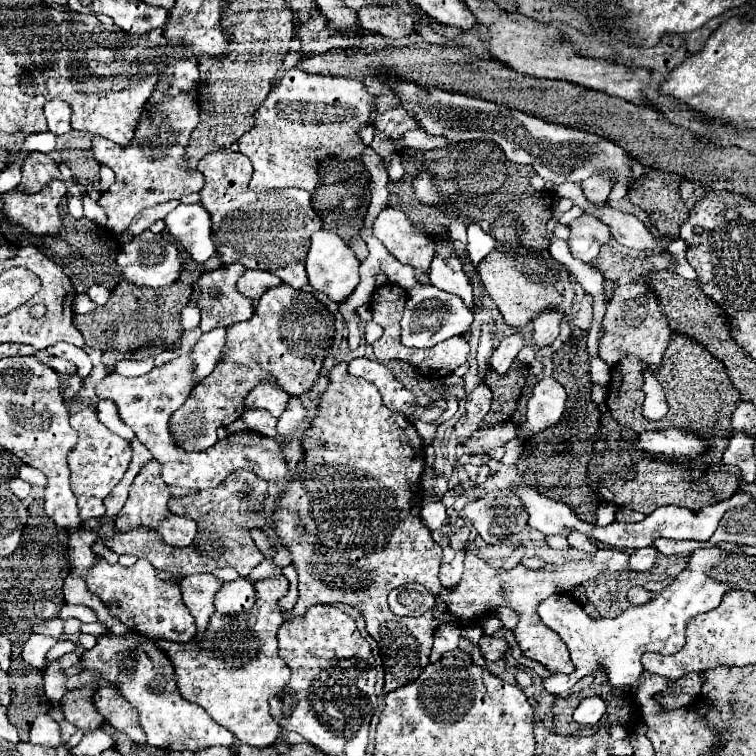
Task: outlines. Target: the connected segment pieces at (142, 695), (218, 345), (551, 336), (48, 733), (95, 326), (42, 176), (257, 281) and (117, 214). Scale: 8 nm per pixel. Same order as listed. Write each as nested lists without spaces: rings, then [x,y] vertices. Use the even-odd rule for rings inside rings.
[[[129,632],[125,636],[103,634],[97,638],[97,644],[85,652],[83,666],[85,670],[79,676],[69,678],[67,688],[73,690],[89,684],[91,680],[107,680],[139,710],[139,722],[151,746],[163,748],[167,752],[197,752],[209,746],[231,746],[235,742],[235,736],[227,728],[217,724],[205,708],[181,696],[175,684],[173,662],[151,638],[145,638],[137,632]]]
[[[225,328],[209,330],[195,344],[193,362],[195,362],[197,382],[201,382],[217,366],[217,358],[221,356],[221,350],[225,348],[225,332],[227,332]]]
[[[547,308],[543,310],[535,322],[533,322],[533,340],[537,346],[547,346],[551,344],[557,336],[559,336],[559,328],[561,328],[561,320],[563,320],[563,312],[559,312],[557,308]]]
[[[48,713],[38,714],[30,729],[29,742],[53,748],[60,746],[60,725]]]
[[[177,280],[177,282],[173,282],[173,284],[165,286],[165,288],[147,288],[147,286],[133,286],[129,282],[119,282],[105,306],[95,308],[91,314],[83,314],[83,316],[75,314],[73,316],[73,324],[83,334],[85,344],[91,346],[91,348],[99,348],[99,350],[107,350],[107,346],[113,346],[115,350],[129,352],[129,350],[141,348],[141,346],[145,346],[149,342],[155,342],[155,340],[161,340],[165,346],[171,346],[181,336],[181,310],[187,306],[189,296],[191,296],[191,286],[181,282],[181,280]],[[107,330],[113,332],[113,342],[107,344],[107,346],[101,346],[99,344],[99,336],[103,332],[107,332]]]
[[[27,152],[21,158],[21,182],[17,186],[19,192],[37,194],[51,180],[59,176],[59,164],[43,152]]]
[[[247,270],[239,282],[237,282],[237,290],[251,298],[251,300],[259,300],[261,294],[269,288],[269,286],[279,286],[279,278],[269,274],[269,272],[259,272],[259,270]]]
[[[181,92],[167,102],[161,102],[161,106],[155,106],[153,112],[141,114],[135,138],[127,148],[121,148],[105,138],[93,138],[93,154],[97,162],[115,170],[115,182],[101,196],[101,208],[107,214],[107,226],[115,234],[125,232],[141,210],[161,202],[179,200],[181,196],[199,192],[203,188],[201,172],[185,166],[185,146],[189,144],[197,122],[197,100],[193,100],[187,92]]]

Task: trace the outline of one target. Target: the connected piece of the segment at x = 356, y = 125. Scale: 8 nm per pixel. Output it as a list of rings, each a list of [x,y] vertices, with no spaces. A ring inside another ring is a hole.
[[[291,68],[277,88],[273,88],[265,102],[257,110],[255,126],[239,138],[239,152],[249,156],[253,162],[253,180],[249,188],[255,192],[271,188],[301,188],[313,192],[321,182],[319,164],[327,158],[337,160],[359,160],[365,152],[365,144],[359,132],[369,124],[369,116],[375,110],[375,96],[369,94],[367,86],[357,78],[331,78],[307,74],[299,68]]]

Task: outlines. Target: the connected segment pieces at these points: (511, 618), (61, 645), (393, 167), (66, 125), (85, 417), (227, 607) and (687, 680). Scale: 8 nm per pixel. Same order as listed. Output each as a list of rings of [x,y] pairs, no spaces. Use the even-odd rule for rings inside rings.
[[[499,608],[499,610],[495,610],[495,616],[497,616],[497,618],[503,622],[503,626],[509,628],[509,630],[513,630],[513,628],[517,626],[517,622],[519,622],[517,612],[511,610],[511,608]]]
[[[59,640],[59,642],[57,642],[57,646],[55,646],[55,650],[51,650],[51,652],[49,652],[49,660],[53,660],[55,656],[61,656],[61,654],[73,652],[75,648],[77,648],[77,644],[75,644],[75,642],[71,642],[71,640]]]
[[[393,153],[385,157],[384,165],[388,173],[389,183],[398,181],[405,173],[401,163],[401,158],[397,153]]]
[[[51,100],[43,106],[45,110],[45,116],[47,116],[47,124],[49,124],[49,130],[57,136],[63,136],[63,134],[69,134],[73,128],[71,128],[71,106],[63,100]]]
[[[93,404],[79,410],[71,416],[71,426],[79,432],[77,446],[69,452],[69,470],[71,470],[71,488],[73,494],[79,500],[79,514],[81,520],[87,520],[91,516],[103,516],[105,496],[119,484],[123,478],[129,462],[131,462],[131,444],[117,434],[113,434],[109,428],[105,428],[99,418]]]
[[[237,578],[221,586],[215,598],[215,608],[219,610],[219,614],[247,614],[249,610],[253,610],[255,602],[257,594],[253,590],[253,584],[245,578]]]
[[[693,672],[693,674],[687,674],[679,680],[673,682],[673,688],[667,690],[665,694],[659,694],[659,702],[667,708],[667,710],[673,710],[673,708],[683,708],[687,704],[691,704],[699,692],[701,692],[701,684],[703,684],[703,674],[701,672]]]

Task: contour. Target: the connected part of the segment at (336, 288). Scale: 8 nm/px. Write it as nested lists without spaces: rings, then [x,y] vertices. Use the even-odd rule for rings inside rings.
[[[321,228],[311,236],[311,248],[307,254],[307,278],[315,290],[329,294],[329,298],[335,302],[343,302],[359,284],[359,260],[339,234]]]

